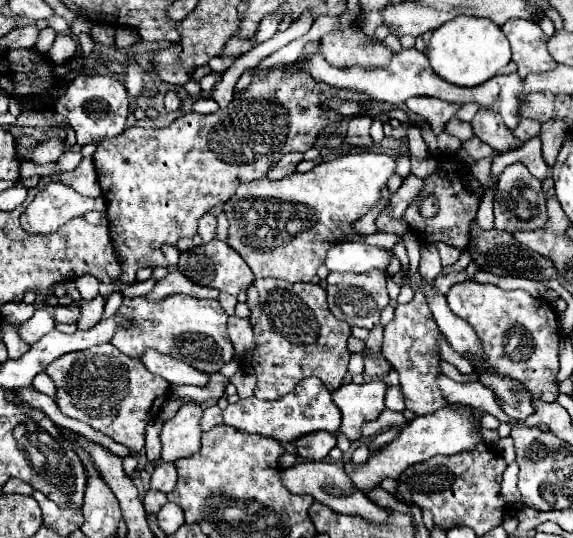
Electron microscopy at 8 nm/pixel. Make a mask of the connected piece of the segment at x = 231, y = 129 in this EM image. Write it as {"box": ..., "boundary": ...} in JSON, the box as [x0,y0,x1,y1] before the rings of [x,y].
{"box":[94,62,368,284],"boundary":[[[296,62],[284,68],[258,70],[252,84],[242,92],[236,90],[230,106],[216,110],[214,114],[188,112],[164,128],[132,126],[116,138],[102,140],[94,154],[94,164],[102,194],[108,204],[106,214],[110,222],[110,240],[116,248],[122,268],[118,280],[132,284],[136,280],[136,273],[144,266],[168,267],[161,250],[162,244],[176,244],[180,238],[192,238],[196,234],[198,218],[204,216],[212,206],[228,202],[240,184],[264,178],[266,172],[288,152],[310,150],[328,124],[342,120],[340,112],[322,108],[322,102],[334,96],[354,102],[368,100],[368,96],[362,92],[348,88],[338,90],[324,82],[316,82],[308,72],[300,70],[300,64]]]}

